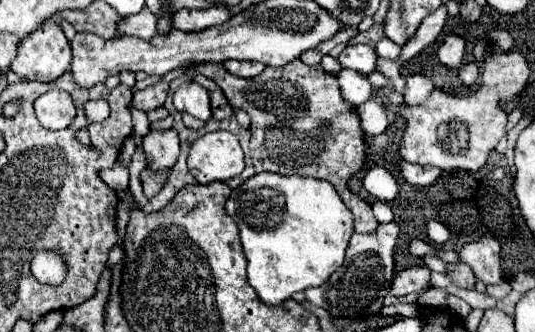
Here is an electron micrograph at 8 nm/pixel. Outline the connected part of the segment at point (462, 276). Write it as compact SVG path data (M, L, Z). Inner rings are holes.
M465 263L451 265L451 269L449 269L447 275L449 275L449 277L453 279L453 283L457 283L459 287L467 287L467 289L471 289L473 283L475 283L475 275L473 275L471 267L465 265Z

